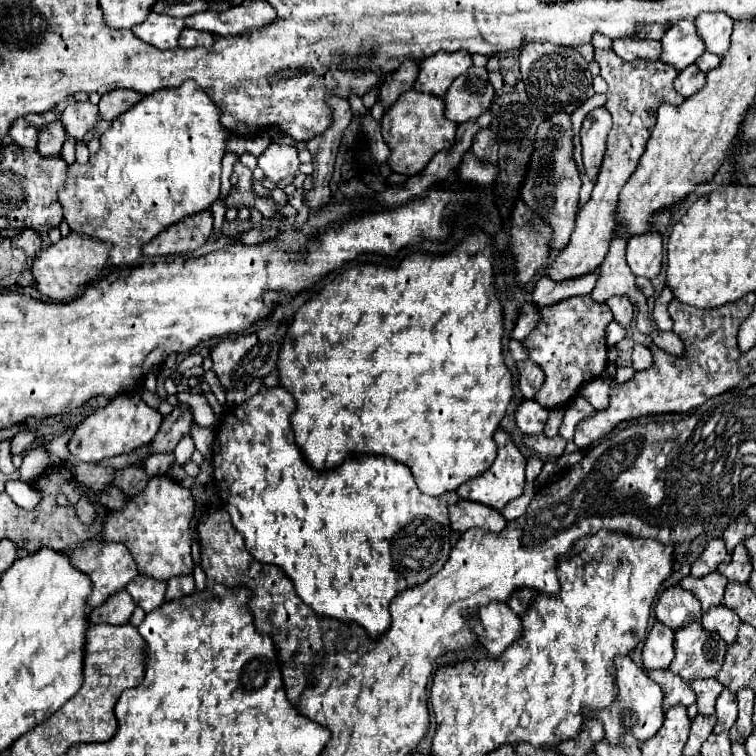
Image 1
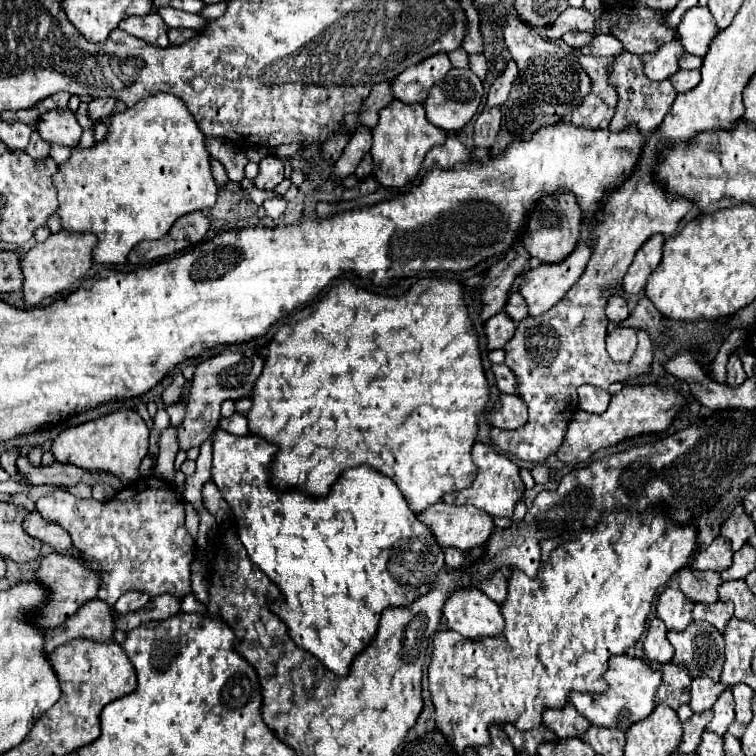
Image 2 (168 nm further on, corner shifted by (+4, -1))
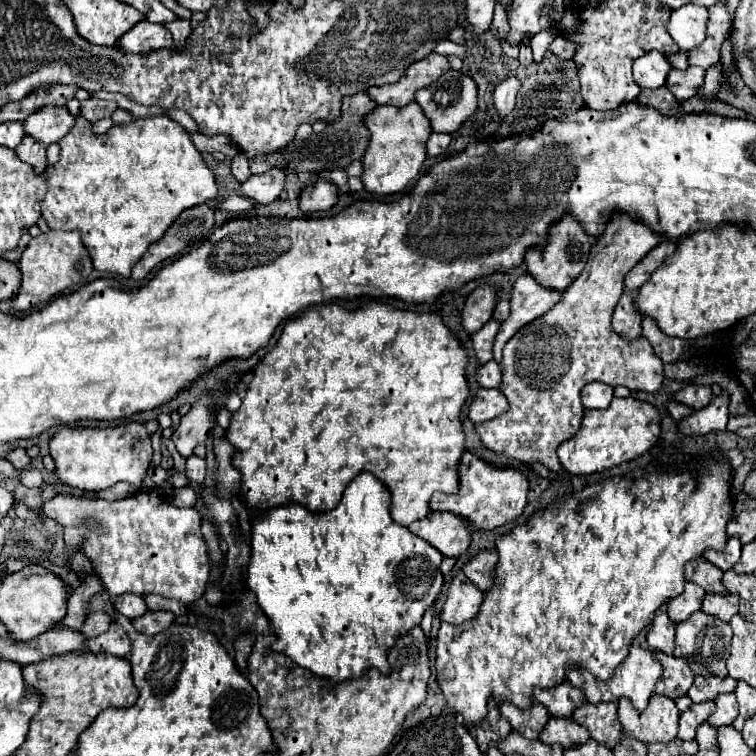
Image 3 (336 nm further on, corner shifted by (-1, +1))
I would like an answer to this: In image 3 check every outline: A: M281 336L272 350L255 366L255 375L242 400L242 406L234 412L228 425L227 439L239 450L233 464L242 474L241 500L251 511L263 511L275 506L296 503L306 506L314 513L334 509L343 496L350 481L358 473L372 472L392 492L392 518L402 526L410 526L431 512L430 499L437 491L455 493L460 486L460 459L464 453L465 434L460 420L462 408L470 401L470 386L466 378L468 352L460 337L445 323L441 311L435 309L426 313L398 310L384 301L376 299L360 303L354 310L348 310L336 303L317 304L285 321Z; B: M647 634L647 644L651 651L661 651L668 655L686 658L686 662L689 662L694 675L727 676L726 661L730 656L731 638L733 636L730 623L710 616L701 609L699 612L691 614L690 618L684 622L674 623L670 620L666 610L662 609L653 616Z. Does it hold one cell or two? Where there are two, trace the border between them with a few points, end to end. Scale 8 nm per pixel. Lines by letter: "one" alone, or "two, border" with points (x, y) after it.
A: one
B: two, border (675, 623), (675, 648), (673, 654)

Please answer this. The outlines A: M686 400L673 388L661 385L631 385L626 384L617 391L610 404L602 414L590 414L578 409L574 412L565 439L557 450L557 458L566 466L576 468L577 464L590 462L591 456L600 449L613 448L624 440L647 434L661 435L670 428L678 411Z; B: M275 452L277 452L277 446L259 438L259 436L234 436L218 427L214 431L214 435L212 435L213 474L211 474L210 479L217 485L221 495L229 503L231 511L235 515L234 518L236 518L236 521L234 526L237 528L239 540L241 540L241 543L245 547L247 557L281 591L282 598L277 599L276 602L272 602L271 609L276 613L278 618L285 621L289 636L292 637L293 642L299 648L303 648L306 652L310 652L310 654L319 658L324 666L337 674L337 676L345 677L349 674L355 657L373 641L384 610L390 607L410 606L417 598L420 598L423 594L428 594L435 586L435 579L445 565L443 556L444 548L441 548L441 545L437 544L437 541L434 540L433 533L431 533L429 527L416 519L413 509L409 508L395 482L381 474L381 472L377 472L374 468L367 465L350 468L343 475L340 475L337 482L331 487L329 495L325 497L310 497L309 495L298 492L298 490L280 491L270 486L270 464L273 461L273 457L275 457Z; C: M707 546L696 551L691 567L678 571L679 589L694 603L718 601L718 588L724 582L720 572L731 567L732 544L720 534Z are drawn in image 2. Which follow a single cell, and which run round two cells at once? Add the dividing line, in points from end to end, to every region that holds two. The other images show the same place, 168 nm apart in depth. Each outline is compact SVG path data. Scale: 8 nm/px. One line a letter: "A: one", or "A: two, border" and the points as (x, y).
A: one
B: one
C: two, border (691, 567), (700, 570), (717, 571), (719, 573)

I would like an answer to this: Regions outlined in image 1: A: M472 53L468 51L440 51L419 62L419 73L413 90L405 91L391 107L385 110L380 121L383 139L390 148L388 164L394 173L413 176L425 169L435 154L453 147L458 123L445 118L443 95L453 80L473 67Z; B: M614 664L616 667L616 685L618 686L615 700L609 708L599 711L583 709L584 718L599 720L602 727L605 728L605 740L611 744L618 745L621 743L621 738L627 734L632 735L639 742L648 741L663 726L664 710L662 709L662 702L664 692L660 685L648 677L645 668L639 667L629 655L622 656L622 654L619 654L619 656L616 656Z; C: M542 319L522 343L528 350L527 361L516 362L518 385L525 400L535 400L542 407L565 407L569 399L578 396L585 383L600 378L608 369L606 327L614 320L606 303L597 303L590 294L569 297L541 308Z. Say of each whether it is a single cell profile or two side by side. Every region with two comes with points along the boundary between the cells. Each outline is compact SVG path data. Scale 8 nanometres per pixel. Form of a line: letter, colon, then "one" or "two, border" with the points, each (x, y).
A: two, border (413, 88), (417, 91), (428, 92), (441, 97)
B: one
C: two, border (529, 358), (545, 375), (544, 382), (533, 397), (534, 399)

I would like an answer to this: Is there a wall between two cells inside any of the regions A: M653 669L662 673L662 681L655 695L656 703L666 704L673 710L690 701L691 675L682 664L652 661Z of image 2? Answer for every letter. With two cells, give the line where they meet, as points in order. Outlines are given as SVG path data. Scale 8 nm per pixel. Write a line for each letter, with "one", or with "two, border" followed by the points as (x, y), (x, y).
A: one

